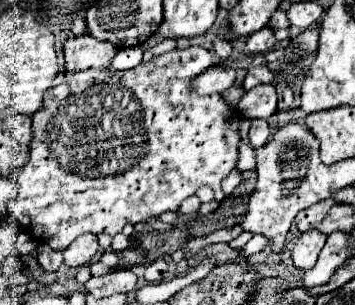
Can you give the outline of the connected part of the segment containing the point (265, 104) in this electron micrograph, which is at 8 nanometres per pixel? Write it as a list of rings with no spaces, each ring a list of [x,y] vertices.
[[[261,84],[249,92],[245,92],[245,96],[239,102],[239,110],[243,114],[247,114],[249,118],[263,118],[267,120],[269,116],[275,114],[277,110],[277,92],[273,84]]]

